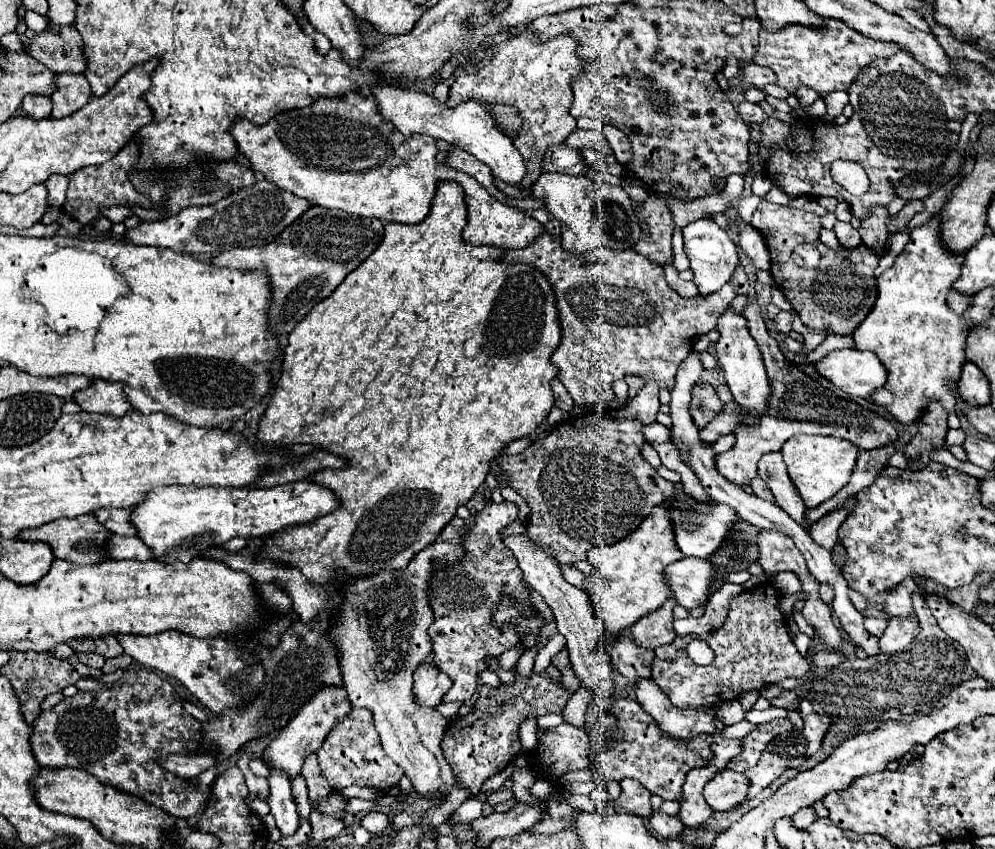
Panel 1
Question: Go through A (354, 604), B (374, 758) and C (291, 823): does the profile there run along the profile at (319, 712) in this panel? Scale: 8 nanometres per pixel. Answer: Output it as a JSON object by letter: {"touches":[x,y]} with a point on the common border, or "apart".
{"A":{"touches":[347,696]},"B":{"touches":[333,728]},"C":{"touches":[284,773]}}

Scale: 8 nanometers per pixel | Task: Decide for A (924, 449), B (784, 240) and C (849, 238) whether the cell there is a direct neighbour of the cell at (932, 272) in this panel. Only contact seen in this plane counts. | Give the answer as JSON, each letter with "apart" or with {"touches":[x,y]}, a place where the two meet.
{"A":{"touches":[930,403]},"B":{"touches":[869,309]},"C":"apart"}

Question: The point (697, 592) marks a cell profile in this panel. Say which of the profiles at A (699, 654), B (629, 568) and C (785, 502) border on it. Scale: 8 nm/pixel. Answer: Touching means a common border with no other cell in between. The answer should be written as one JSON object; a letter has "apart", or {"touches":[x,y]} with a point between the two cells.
{"A":"apart","B":{"touches":[666,576]},"C":"apart"}

